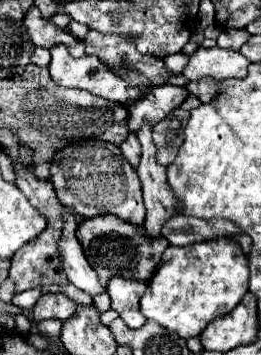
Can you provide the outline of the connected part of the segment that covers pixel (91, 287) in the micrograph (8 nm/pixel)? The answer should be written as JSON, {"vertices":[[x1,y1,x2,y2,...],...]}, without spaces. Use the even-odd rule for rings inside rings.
{"vertices":[[63,207,63,239,59,243,61,267,67,273,67,279,75,287,79,287,81,291,85,291,89,295,97,295,97,293,105,291,105,287,99,283,95,271,87,263,81,243,75,237,75,229,77,229,77,221,75,221,73,209]]}

